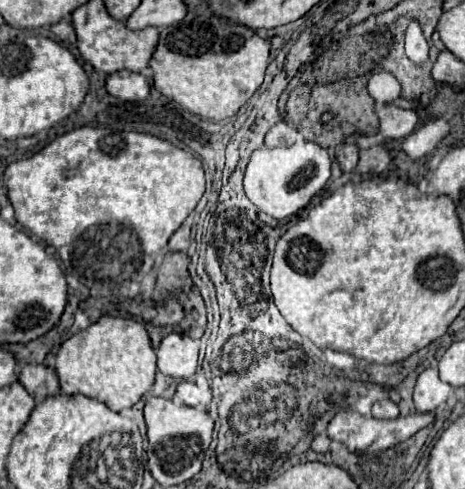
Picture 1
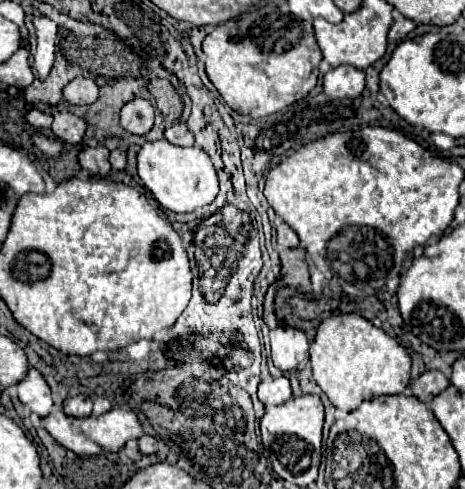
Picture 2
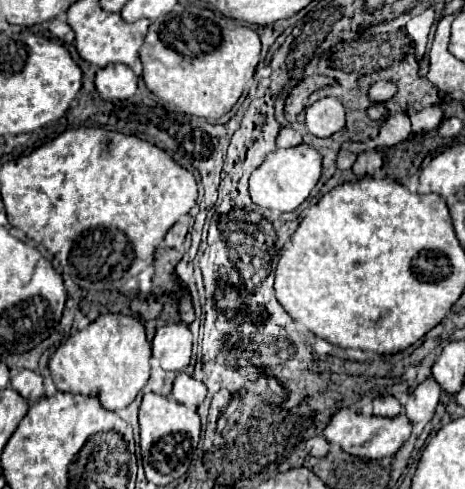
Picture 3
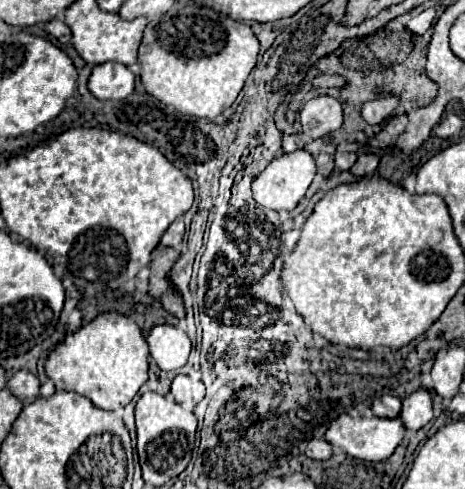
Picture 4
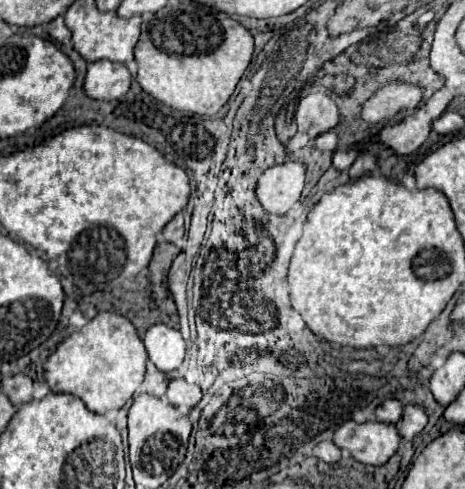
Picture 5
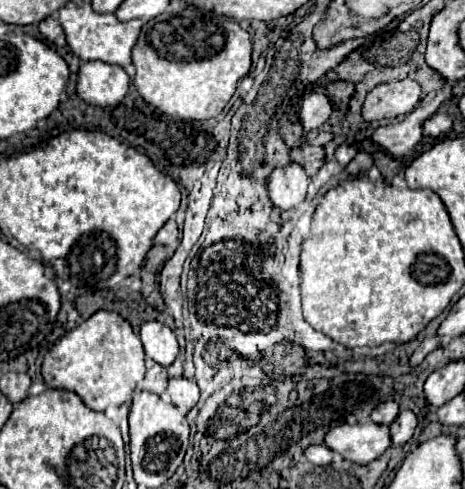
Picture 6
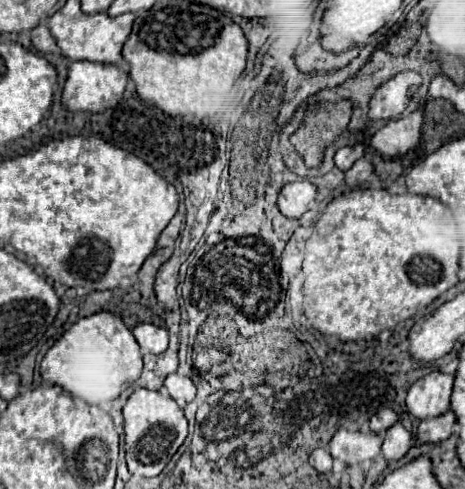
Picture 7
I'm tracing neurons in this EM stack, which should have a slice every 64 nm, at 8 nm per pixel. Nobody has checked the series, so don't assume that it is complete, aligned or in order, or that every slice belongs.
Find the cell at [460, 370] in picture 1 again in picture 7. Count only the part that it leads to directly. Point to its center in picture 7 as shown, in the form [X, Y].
[431, 396]

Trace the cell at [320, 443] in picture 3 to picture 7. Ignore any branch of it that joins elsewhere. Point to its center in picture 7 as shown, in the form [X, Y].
[321, 460]

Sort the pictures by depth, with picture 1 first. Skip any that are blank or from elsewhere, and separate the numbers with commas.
1, 2, 3, 4, 5, 6, 7

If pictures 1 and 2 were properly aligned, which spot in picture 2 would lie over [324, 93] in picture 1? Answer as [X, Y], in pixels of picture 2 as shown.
[141, 93]

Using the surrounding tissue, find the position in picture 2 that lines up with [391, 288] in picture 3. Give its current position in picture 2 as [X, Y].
[73, 288]

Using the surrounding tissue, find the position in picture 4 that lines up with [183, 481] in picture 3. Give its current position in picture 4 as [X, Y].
[183, 481]

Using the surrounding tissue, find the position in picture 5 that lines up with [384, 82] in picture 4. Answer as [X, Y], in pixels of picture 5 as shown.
[386, 81]

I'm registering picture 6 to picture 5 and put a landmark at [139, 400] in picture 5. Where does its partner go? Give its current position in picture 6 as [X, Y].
[142, 399]

